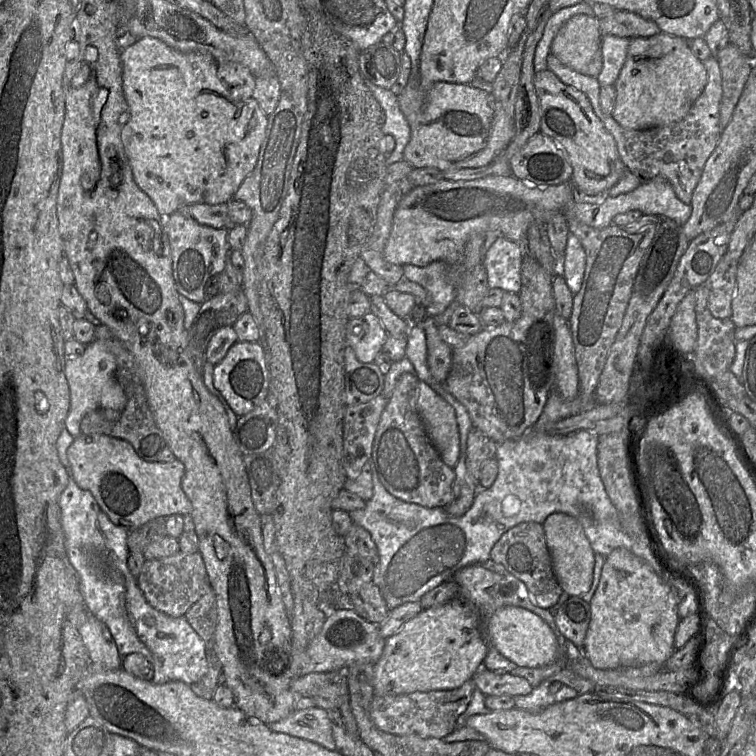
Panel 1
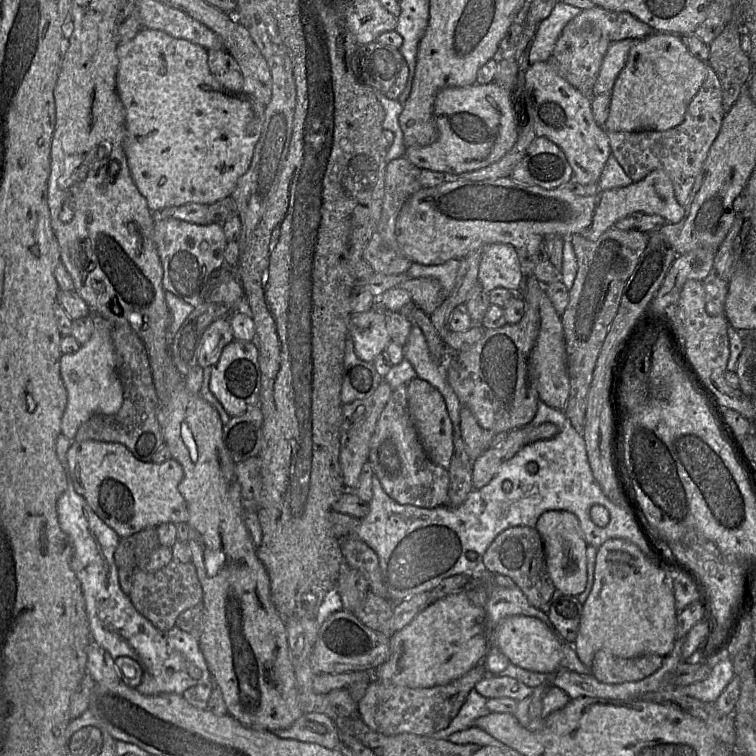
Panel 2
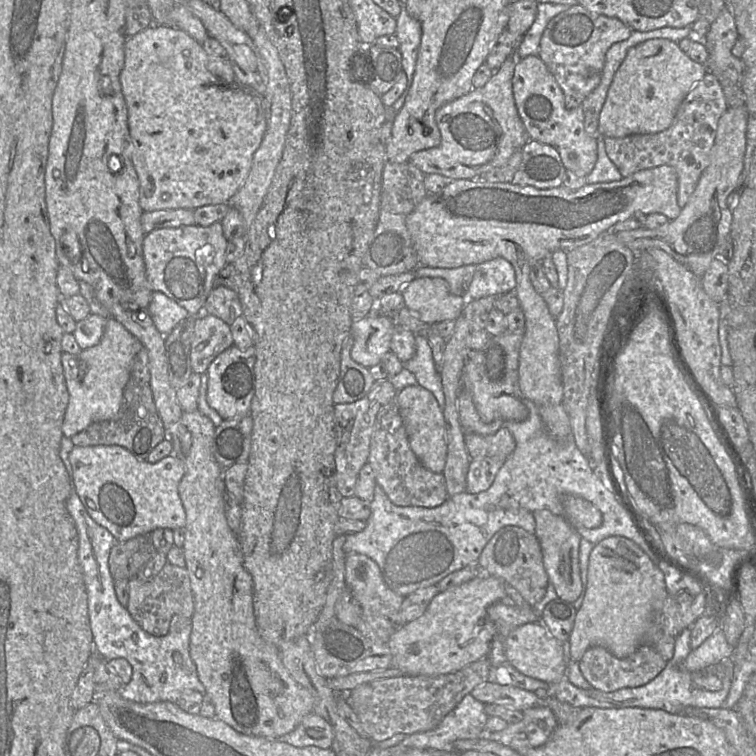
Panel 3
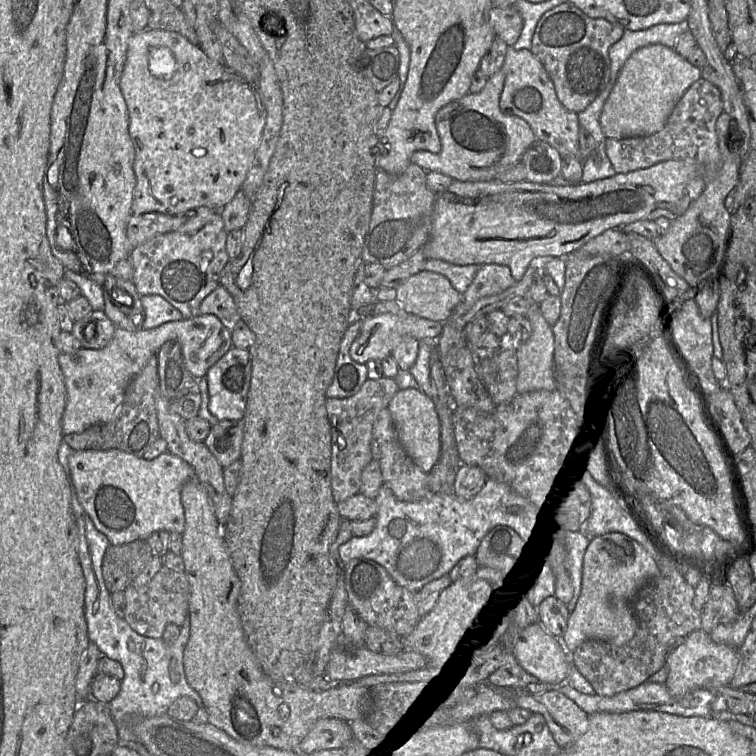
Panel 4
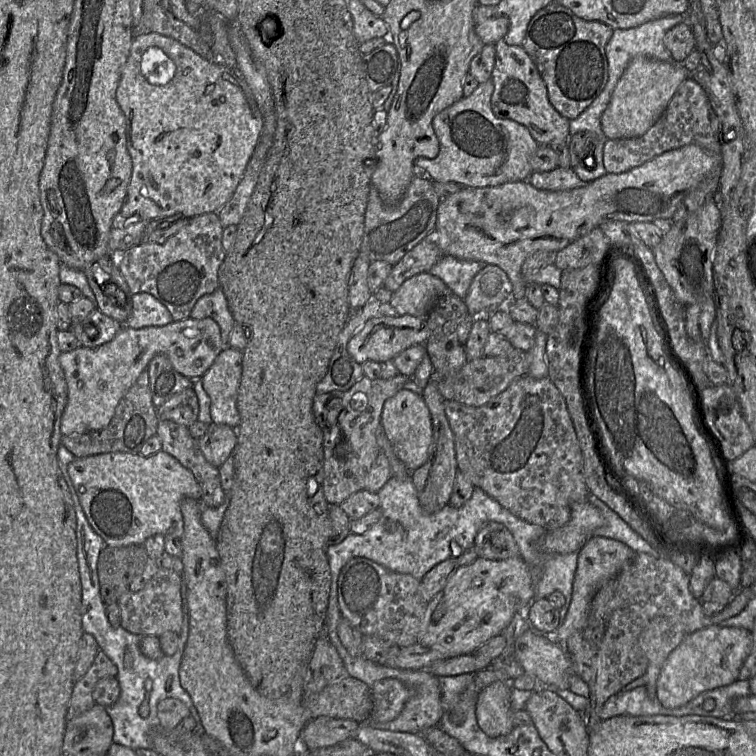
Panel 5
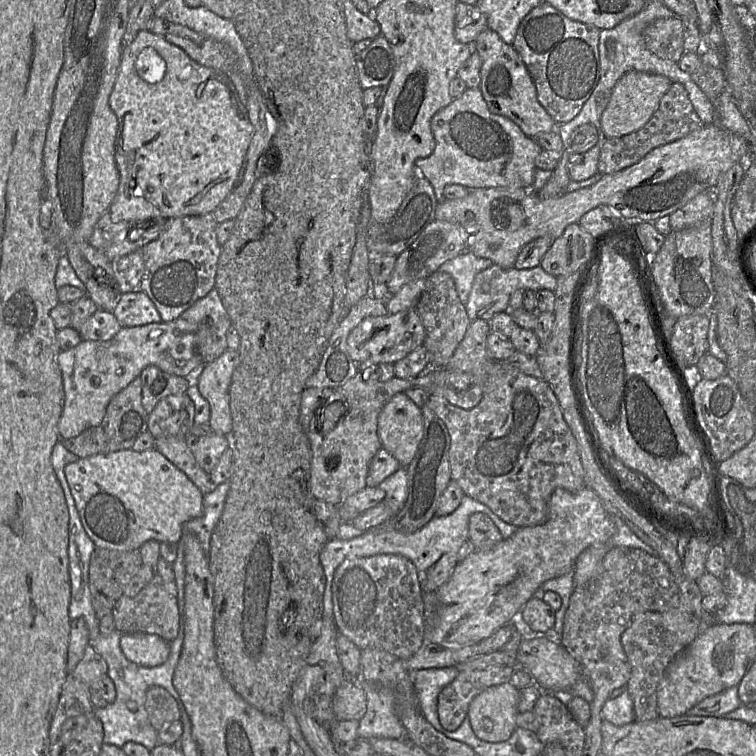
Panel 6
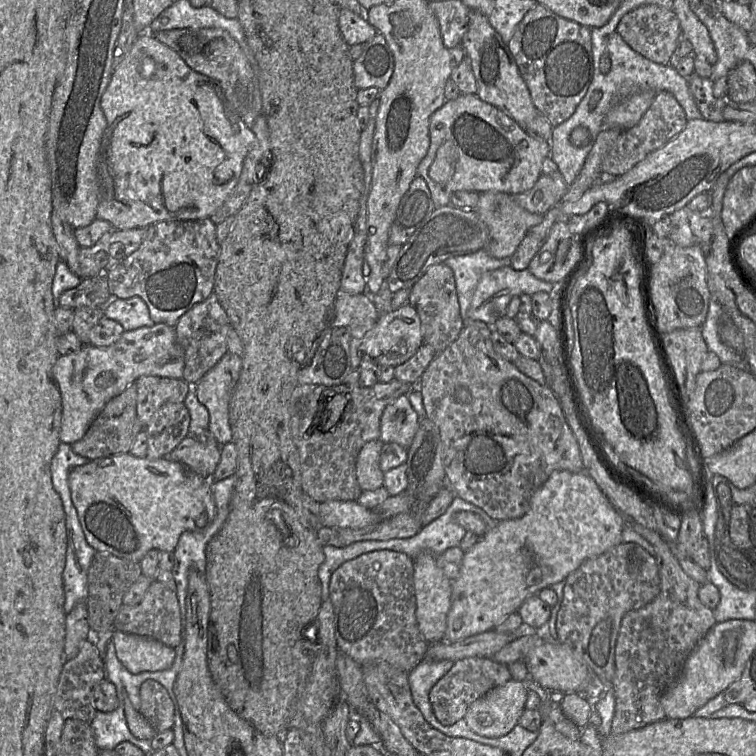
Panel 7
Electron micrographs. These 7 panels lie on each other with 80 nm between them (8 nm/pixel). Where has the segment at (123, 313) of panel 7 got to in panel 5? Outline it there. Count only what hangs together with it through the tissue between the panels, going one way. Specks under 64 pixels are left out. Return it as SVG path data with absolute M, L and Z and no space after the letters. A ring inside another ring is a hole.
M149 293L132 294L129 303L131 311L124 325L130 328L162 326L173 321L168 309Z

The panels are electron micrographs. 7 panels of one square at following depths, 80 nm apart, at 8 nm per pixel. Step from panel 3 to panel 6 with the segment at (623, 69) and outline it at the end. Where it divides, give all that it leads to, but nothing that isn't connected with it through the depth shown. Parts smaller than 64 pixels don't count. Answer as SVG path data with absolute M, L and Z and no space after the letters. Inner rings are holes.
M629 71L616 83L610 101L602 113L601 125L606 138L618 138L642 128L657 110L672 82L663 75Z

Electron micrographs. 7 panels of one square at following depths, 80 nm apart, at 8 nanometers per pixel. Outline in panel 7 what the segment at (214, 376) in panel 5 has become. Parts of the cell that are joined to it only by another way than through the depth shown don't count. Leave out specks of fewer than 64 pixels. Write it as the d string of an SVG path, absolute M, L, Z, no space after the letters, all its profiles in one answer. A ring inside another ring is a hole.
M226 354L197 382L195 392L209 413L208 429L219 445L232 440L229 401L242 368L240 355Z

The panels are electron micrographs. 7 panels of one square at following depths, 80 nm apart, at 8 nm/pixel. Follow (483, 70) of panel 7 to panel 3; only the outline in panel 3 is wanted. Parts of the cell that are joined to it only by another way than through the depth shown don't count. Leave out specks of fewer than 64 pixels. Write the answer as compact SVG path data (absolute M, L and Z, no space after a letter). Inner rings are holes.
M539 56L518 60L512 88L517 111L530 138L557 149L566 169L580 176L589 175L597 161L597 140L585 131L582 106L566 107L563 91Z

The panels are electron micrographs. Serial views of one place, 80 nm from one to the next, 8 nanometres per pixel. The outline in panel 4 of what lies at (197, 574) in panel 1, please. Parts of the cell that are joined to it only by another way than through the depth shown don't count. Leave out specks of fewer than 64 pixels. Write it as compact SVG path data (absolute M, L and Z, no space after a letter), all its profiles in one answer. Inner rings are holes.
M165 564L149 583L141 587L128 586L124 590L124 619L138 634L161 638L168 624L183 625L189 613L189 583L183 571L176 571Z

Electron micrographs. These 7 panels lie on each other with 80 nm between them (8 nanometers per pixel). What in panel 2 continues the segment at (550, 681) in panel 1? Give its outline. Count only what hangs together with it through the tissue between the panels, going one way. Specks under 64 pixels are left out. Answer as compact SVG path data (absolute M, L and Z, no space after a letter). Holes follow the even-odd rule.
M551 681L534 688L530 696L517 701L514 715L521 726L530 731L536 731L543 727L546 717L562 709L570 701L568 694L552 685Z

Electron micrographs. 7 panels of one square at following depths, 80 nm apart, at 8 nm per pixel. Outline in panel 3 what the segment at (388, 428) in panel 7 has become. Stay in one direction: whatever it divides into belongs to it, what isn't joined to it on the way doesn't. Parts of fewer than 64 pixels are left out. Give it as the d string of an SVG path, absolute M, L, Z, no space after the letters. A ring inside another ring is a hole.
M415 384L397 391L395 401L406 429L410 448L426 469L442 473L447 457L446 423L437 399L432 392Z

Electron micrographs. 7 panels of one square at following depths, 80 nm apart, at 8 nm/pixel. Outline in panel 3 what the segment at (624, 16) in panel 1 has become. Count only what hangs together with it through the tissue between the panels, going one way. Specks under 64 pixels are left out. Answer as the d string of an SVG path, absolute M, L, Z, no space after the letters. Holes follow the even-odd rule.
M579 4L568 7L548 22L540 40L539 57L563 91L567 108L576 108L582 105L583 101L600 84L608 49L614 43L628 39L632 31L631 27L618 18L592 13Z

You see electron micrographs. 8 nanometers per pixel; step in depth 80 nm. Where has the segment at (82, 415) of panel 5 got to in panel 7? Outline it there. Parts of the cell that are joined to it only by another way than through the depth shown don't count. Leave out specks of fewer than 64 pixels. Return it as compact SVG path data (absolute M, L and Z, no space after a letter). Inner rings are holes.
M162 323L124 331L119 340L106 347L85 344L75 353L59 355L52 375L62 397L60 442L71 445L80 440L105 404L141 376L182 379L184 365L175 327Z

